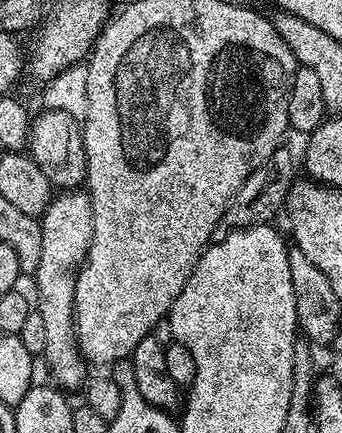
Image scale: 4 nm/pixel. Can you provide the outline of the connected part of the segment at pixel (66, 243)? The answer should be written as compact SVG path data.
M62 191L57 194L51 200L49 207L47 207L46 212L42 214L40 218L40 224L42 227L42 246L40 247L40 267L36 270L34 274L32 274L32 281L34 281L34 289L38 292L38 301L36 297L36 311L44 318L46 337L48 339L48 347L46 348L46 352L44 354L44 360L50 364L50 373L55 377L53 380L57 382L59 386L63 390L71 391L70 389L74 389L83 384L88 376L88 365L87 362L82 360L82 352L78 349L78 336L74 333L74 280L78 278L78 271L82 268L82 264L86 261L86 252L88 251L88 247L90 246L90 240L92 239L92 207L90 206L89 196L85 192L82 191Z

